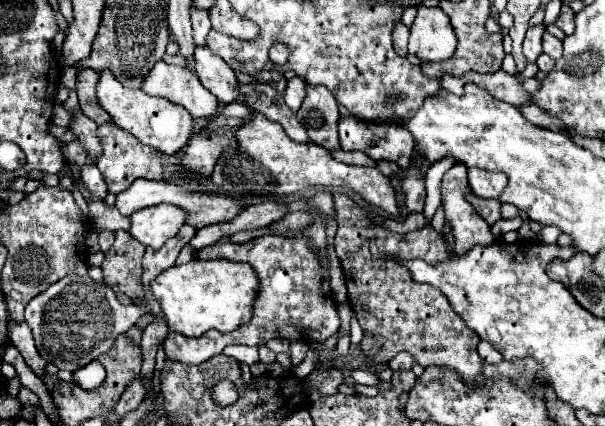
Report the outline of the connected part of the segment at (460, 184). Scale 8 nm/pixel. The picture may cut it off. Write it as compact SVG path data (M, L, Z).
M455 164L449 172L445 172L443 182L441 182L445 218L453 226L455 256L467 254L475 244L487 246L487 244L493 244L497 240L493 236L491 228L481 220L481 216L465 200L467 190L469 190L467 166Z

